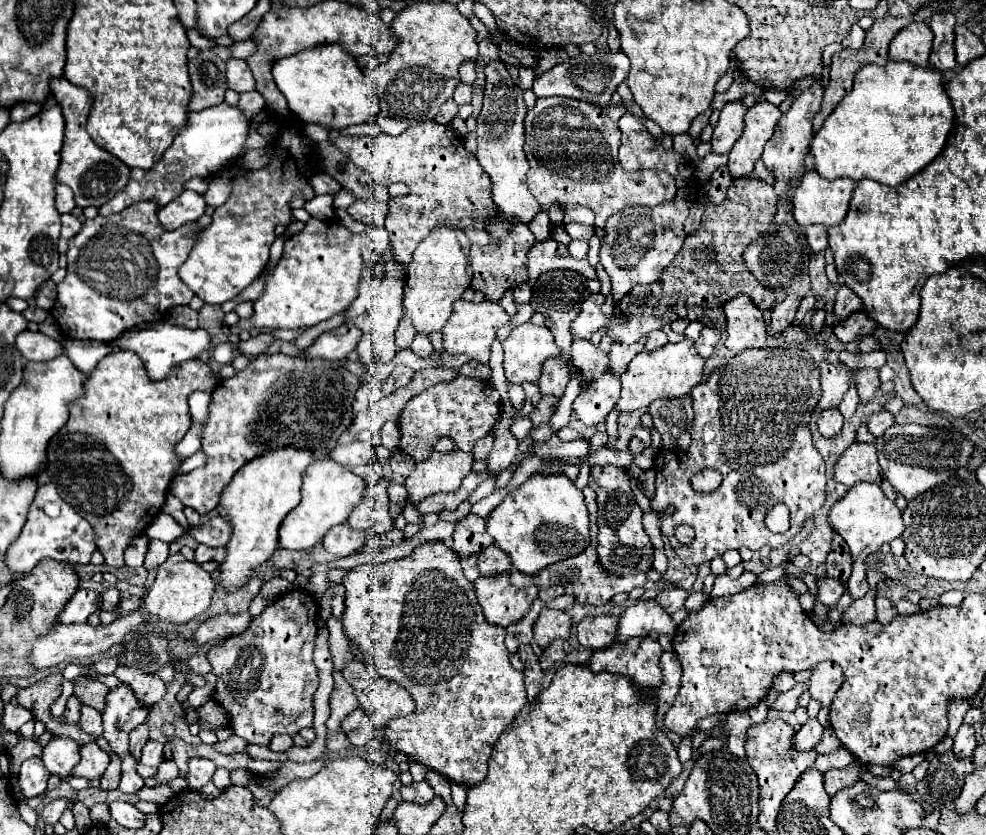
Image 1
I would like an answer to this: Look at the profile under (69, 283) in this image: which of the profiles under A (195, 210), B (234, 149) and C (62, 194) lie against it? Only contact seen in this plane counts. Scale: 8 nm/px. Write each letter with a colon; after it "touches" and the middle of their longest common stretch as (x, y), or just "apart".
A: touches (170, 230)
B: touches (130, 205)
C: apart

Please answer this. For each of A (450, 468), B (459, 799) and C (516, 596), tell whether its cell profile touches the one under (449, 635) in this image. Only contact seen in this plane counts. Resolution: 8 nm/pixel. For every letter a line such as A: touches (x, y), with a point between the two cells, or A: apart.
A: apart
B: touches (461, 783)
C: touches (481, 610)

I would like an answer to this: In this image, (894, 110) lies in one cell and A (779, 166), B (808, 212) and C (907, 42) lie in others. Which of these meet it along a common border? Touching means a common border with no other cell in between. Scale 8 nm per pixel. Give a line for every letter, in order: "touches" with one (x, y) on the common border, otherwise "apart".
A: touches (810, 143)
B: touches (835, 178)
C: touches (908, 62)

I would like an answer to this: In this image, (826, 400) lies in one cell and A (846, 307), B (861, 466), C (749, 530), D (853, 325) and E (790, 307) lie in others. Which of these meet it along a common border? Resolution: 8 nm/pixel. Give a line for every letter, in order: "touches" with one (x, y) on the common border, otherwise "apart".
A: apart
B: apart
C: touches (819, 384)
D: apart
E: apart

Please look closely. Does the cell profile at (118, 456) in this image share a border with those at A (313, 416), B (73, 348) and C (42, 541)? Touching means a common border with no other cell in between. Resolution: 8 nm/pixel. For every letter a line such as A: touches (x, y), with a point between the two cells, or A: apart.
A: touches (170, 483)
B: touches (99, 361)
C: touches (75, 511)

